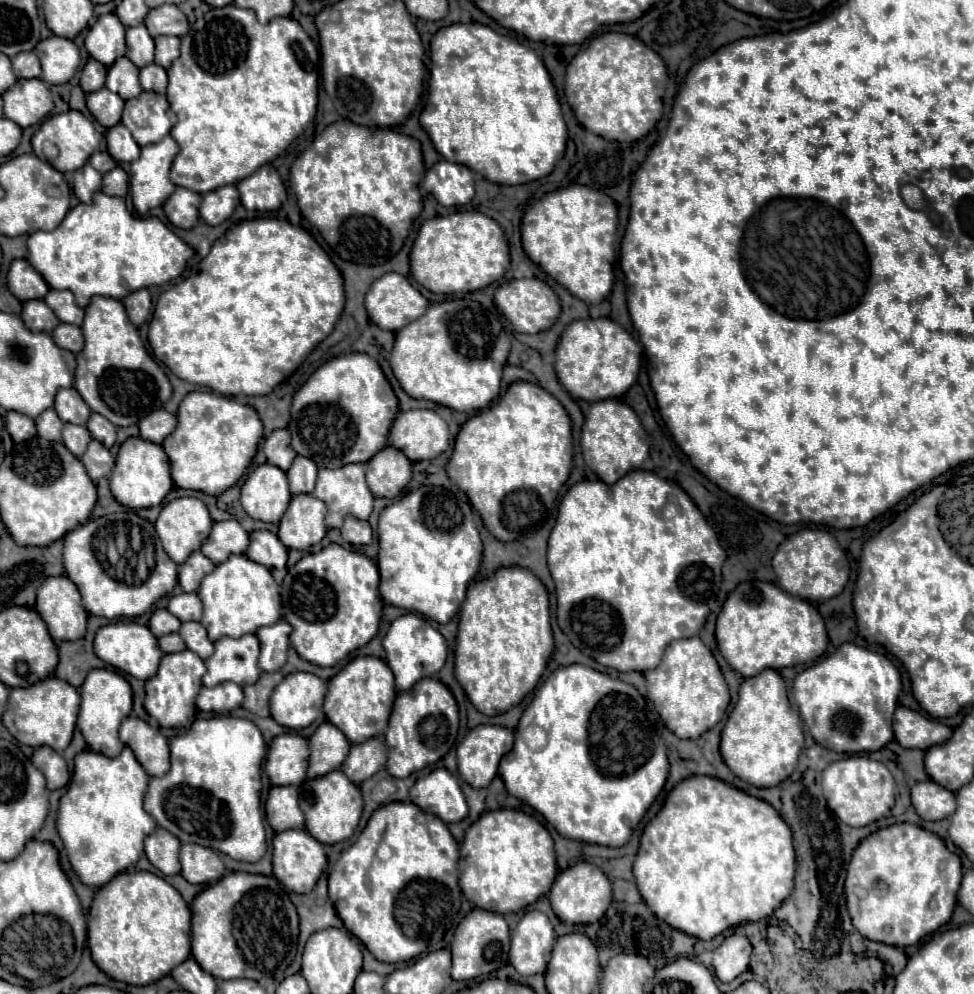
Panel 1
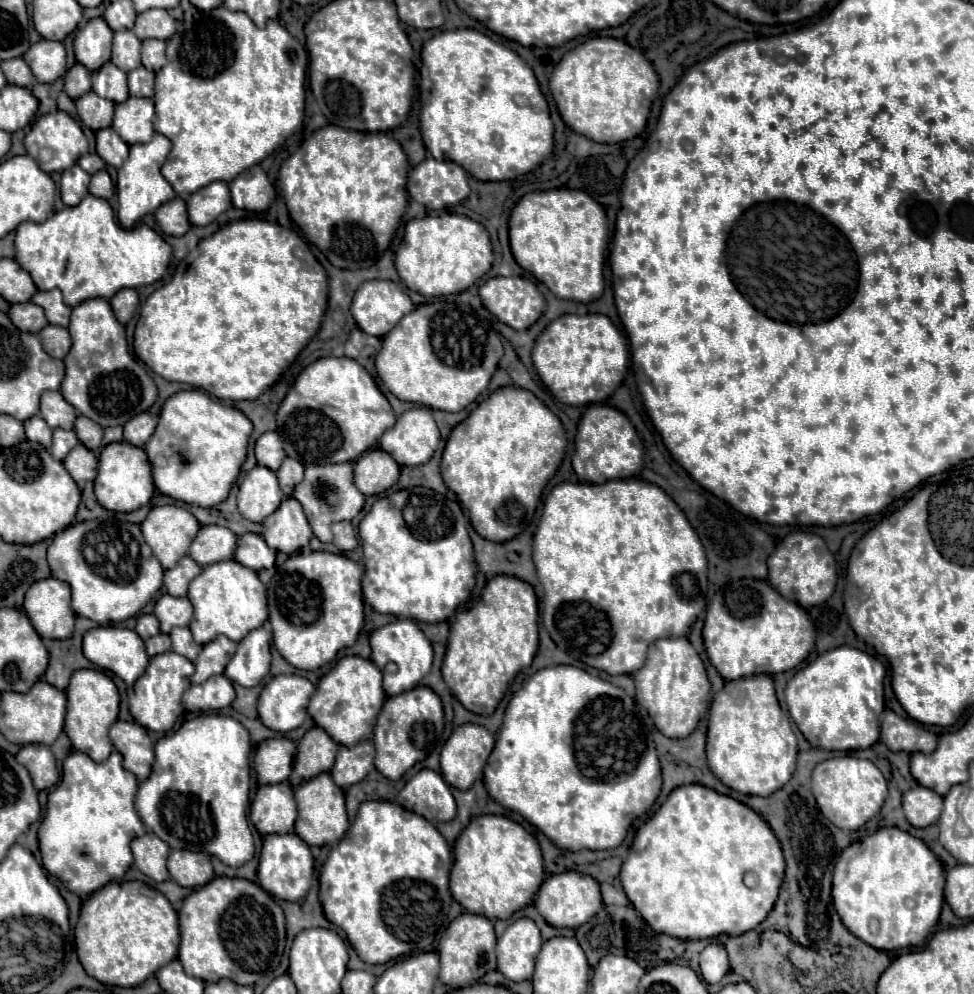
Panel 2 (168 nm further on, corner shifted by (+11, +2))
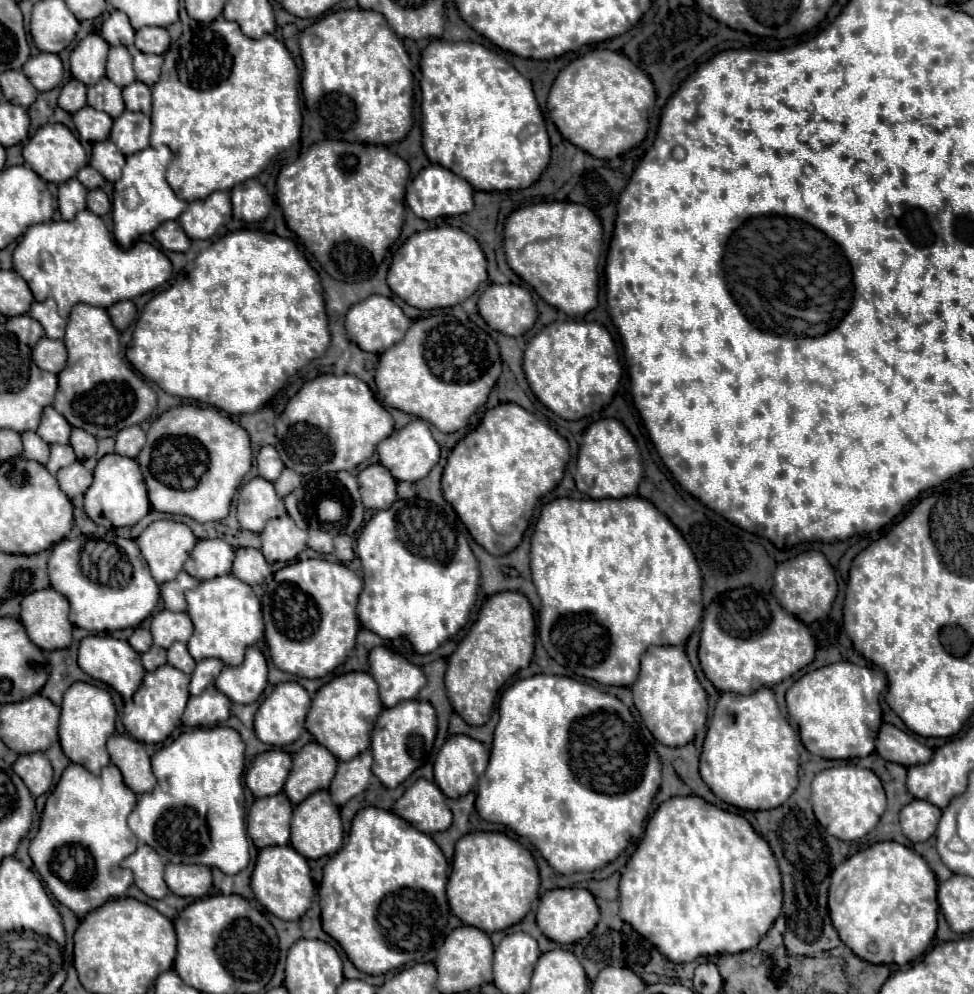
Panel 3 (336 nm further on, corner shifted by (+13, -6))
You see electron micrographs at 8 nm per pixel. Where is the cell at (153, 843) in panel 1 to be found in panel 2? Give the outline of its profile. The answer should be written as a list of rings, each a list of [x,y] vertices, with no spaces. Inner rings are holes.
[[[146,832],[144,836],[132,840],[132,854],[136,868],[156,882],[168,880],[168,870],[166,870],[168,852],[170,852],[168,844],[164,844],[164,840],[160,840],[152,832]]]

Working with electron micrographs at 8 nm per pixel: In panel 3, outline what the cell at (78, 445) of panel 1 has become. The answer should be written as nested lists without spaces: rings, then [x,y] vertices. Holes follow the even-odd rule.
[[[52,444],[50,446],[50,460],[46,464],[50,474],[56,474],[60,468],[70,466],[76,460],[74,450],[70,448],[70,444]]]

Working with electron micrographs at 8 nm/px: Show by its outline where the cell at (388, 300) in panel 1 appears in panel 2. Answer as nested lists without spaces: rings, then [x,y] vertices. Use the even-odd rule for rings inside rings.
[[[390,280],[364,282],[350,306],[358,328],[370,336],[386,336],[402,316],[414,310],[408,294]]]

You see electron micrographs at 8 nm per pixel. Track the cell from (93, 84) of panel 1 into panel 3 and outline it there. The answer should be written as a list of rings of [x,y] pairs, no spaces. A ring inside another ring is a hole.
[[[70,80],[68,84],[64,84],[60,98],[58,98],[58,106],[64,110],[72,110],[70,114],[74,114],[78,108],[86,106],[86,84],[82,84],[80,80]]]

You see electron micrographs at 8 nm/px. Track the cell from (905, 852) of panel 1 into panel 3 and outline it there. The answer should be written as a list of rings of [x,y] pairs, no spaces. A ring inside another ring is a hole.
[[[876,842],[832,872],[828,910],[840,940],[870,964],[904,966],[920,958],[936,934],[938,882],[928,862],[898,842]]]

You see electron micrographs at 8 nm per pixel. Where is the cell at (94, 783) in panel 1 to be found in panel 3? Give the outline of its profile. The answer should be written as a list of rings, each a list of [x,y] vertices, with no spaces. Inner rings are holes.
[[[70,764],[46,800],[40,830],[34,836],[28,852],[36,870],[40,872],[42,880],[56,896],[56,900],[68,906],[78,918],[102,906],[110,898],[124,896],[128,886],[132,884],[130,870],[124,868],[120,870],[118,876],[114,876],[112,870],[118,868],[122,860],[130,856],[130,852],[134,852],[138,846],[138,838],[130,832],[126,824],[126,818],[132,812],[134,804],[136,804],[136,794],[124,784],[124,778],[114,764],[102,768],[100,776],[94,776],[80,764]],[[72,844],[80,844],[86,850],[88,862],[86,862],[82,884],[62,880],[52,868],[58,850],[68,848]]]

